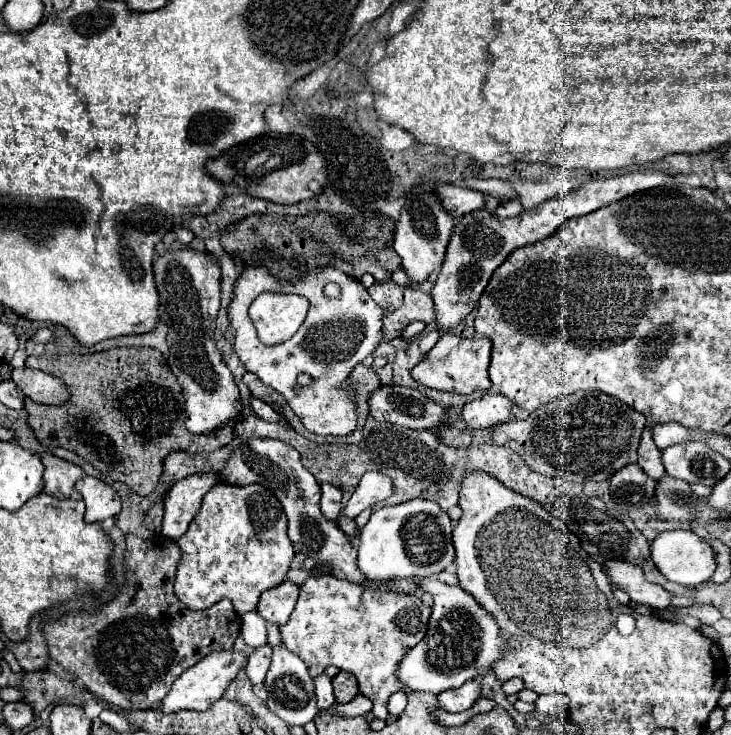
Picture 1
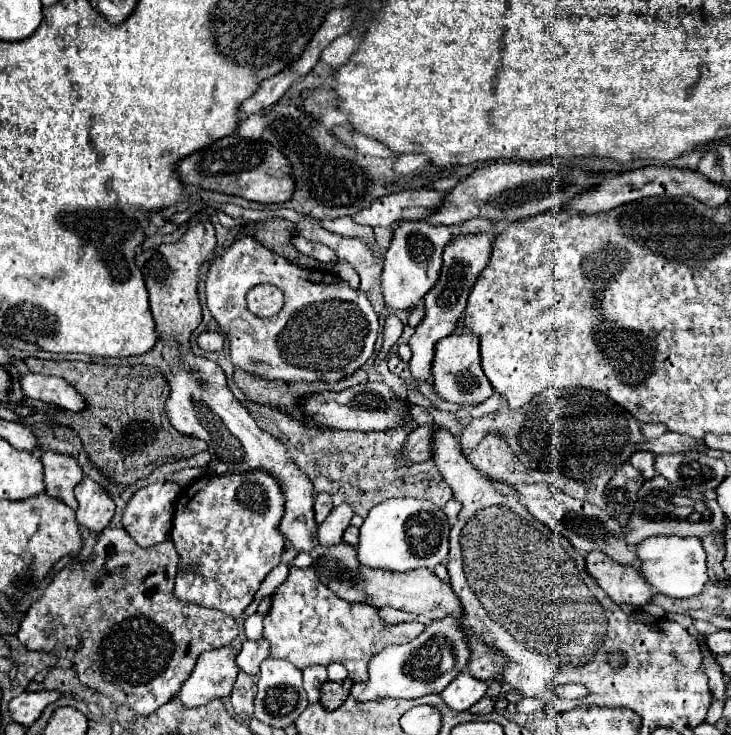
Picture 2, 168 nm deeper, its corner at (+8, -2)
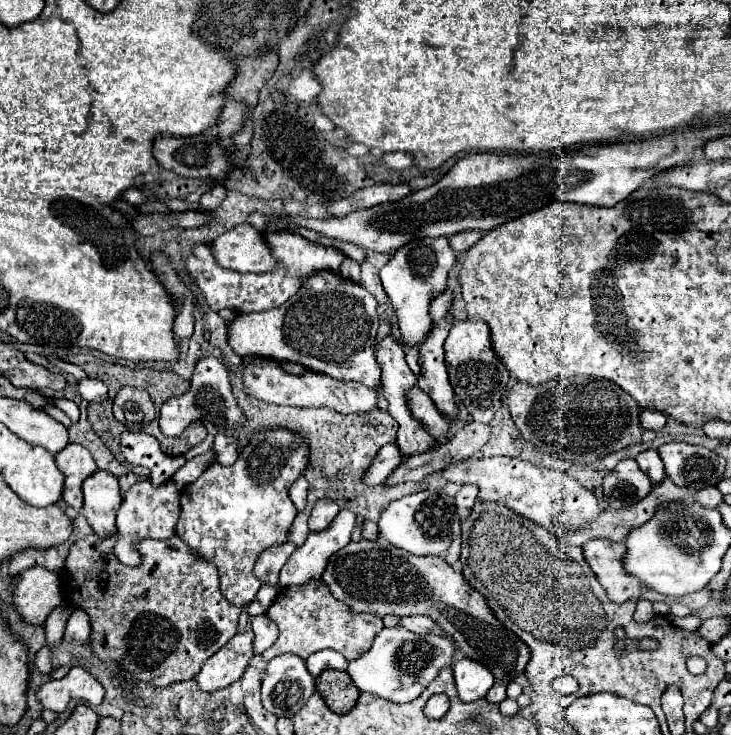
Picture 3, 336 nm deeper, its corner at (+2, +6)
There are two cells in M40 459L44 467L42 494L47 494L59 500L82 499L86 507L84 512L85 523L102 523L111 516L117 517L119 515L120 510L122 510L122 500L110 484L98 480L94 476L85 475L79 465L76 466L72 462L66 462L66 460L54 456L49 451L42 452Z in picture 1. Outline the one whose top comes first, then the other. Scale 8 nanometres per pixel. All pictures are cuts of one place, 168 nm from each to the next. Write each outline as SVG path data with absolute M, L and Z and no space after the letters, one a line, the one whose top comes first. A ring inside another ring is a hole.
M49 451L42 452L40 459L44 467L42 494L59 500L82 499L75 488L77 480L85 475L79 465L66 462L66 460L54 456Z
M84 475L75 483L76 492L82 496L86 510L85 523L102 523L107 518L117 517L122 510L122 500L110 484L94 476Z

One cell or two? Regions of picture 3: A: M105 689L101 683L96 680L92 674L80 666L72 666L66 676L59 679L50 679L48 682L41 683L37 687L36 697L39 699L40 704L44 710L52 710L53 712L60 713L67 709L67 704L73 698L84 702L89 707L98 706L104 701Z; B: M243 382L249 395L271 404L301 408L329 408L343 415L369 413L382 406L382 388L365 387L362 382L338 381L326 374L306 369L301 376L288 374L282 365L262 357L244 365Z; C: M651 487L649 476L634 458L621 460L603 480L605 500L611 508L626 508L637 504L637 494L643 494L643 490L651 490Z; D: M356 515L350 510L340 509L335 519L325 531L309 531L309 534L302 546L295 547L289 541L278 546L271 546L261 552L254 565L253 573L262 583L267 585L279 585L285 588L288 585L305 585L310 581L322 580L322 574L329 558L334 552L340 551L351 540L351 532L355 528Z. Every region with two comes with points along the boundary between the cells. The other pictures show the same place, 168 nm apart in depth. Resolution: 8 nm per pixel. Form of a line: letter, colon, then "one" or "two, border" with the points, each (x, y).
A: one
B: one
C: one
D: two, border (296, 547), (280, 568), (277, 577), (278, 584)

